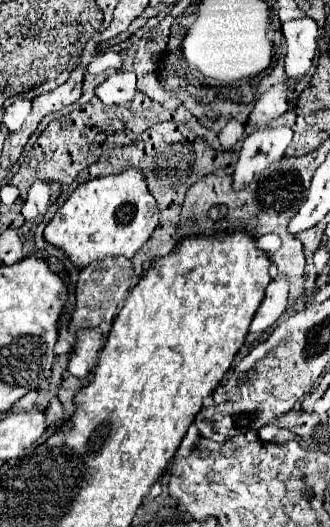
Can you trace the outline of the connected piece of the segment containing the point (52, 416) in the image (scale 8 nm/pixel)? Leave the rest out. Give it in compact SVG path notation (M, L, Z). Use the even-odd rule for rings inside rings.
M56 396L50 400L50 406L46 408L46 420L48 420L48 424L56 424L56 422L64 420L64 408Z

